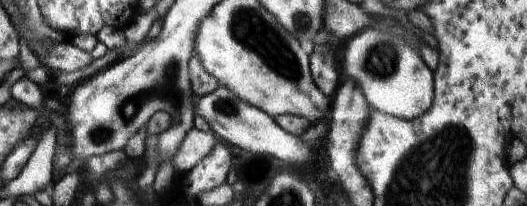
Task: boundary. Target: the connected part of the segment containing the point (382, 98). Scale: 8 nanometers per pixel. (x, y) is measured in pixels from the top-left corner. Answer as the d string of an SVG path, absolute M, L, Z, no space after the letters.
M392 20L387 25L375 23L366 32L352 36L346 42L343 67L348 77L360 85L370 107L404 120L412 120L418 119L420 115L424 115L430 110L431 104L434 102L435 86L432 84L433 70L424 64L424 60L418 56L418 50L415 51L403 40L402 31L402 26L400 26L399 34L398 22L394 24L394 20Z

